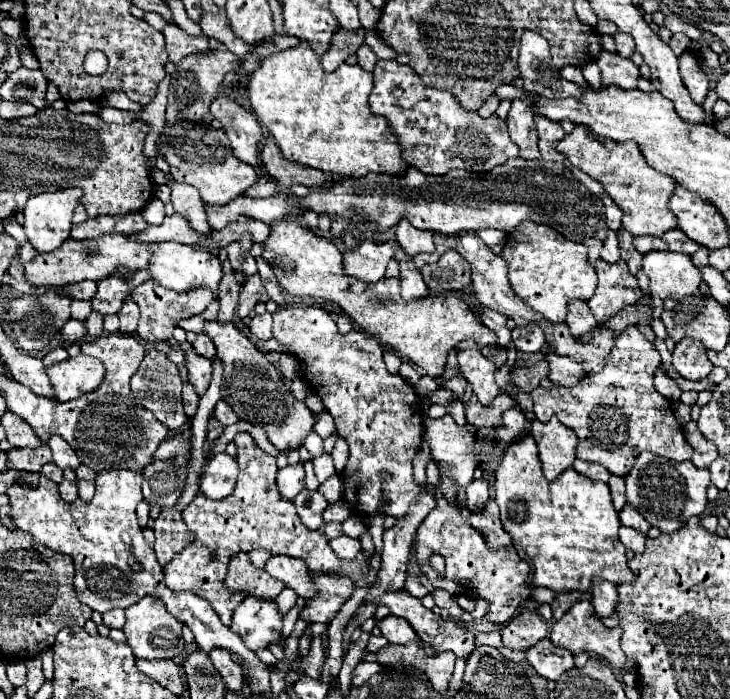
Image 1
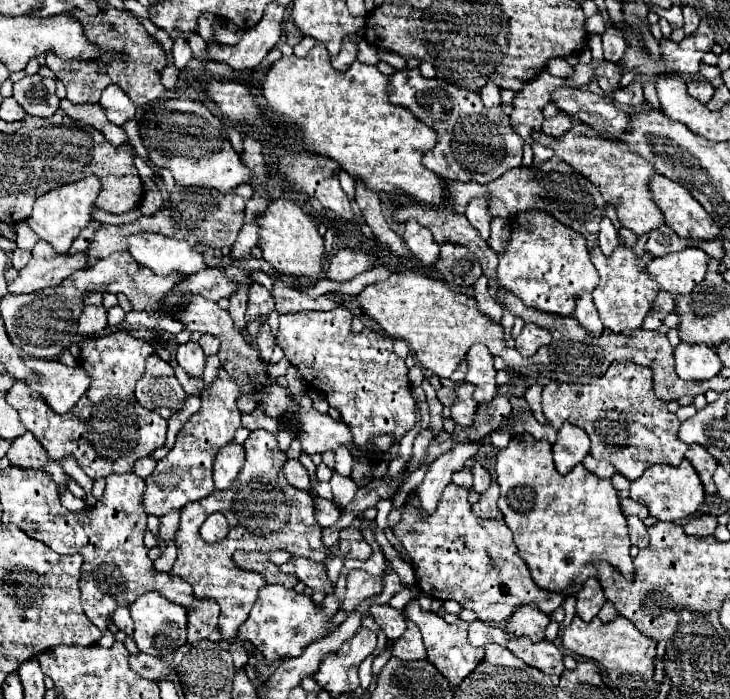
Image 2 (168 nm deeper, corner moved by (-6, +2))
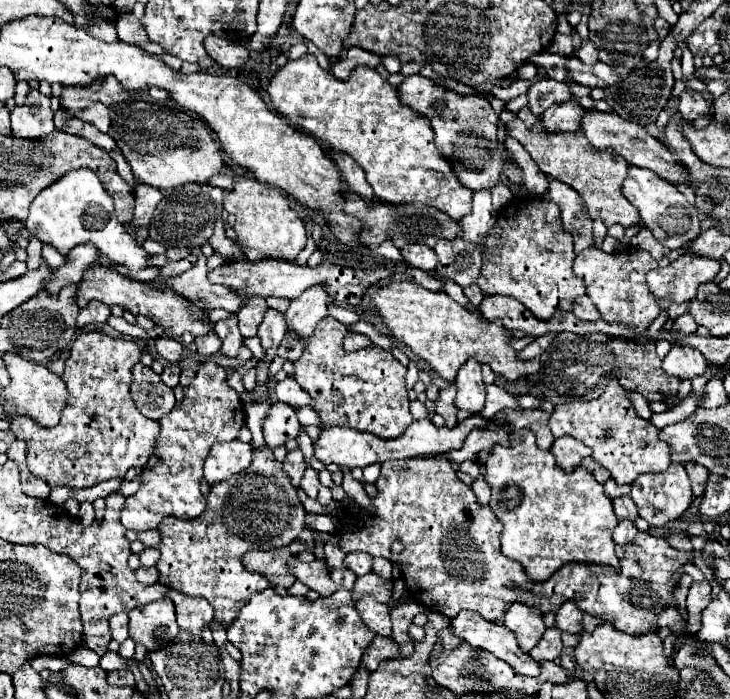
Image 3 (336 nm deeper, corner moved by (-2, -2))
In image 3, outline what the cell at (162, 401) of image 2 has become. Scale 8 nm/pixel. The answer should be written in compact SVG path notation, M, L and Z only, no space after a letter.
M136 364L132 368L132 374L134 374L130 386L132 400L146 418L160 420L164 414L168 414L174 408L176 400L172 388L166 386L152 368L144 364Z

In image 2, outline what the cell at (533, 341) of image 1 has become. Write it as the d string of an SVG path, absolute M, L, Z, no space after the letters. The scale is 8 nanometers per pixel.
M526 324L524 330L520 332L520 336L514 340L516 342L516 350L522 354L522 356L534 356L538 348L542 346L548 346L552 340L550 332L546 328L540 328L536 324Z

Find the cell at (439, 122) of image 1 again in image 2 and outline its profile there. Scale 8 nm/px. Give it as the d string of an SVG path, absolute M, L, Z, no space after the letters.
M398 70L390 78L390 102L408 108L436 132L436 148L424 156L424 166L444 180L488 184L522 164L524 140L512 130L502 106L486 108L476 92L438 78L424 78L420 70Z

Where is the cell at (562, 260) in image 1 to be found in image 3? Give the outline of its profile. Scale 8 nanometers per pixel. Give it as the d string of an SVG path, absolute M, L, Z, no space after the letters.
M526 198L508 204L498 212L496 226L482 244L488 250L478 278L484 294L512 296L540 320L550 320L558 310L572 310L574 300L586 294L582 280L572 270L576 256L572 236L562 228L560 210L554 202Z

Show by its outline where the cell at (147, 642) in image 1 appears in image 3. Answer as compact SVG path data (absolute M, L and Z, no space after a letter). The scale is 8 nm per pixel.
M162 598L150 602L142 608L134 608L128 612L130 616L130 638L136 644L142 644L148 652L156 652L166 648L178 636L174 602L170 598Z

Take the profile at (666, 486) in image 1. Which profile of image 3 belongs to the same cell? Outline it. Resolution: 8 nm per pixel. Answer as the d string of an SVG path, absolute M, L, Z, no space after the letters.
M670 464L670 468L666 472L660 474L642 474L638 476L638 480L632 482L632 490L630 490L630 498L634 500L634 504L638 506L640 516L650 524L650 526L666 526L668 522L680 518L686 508L692 502L692 490L690 490L690 478L684 470L682 464Z

